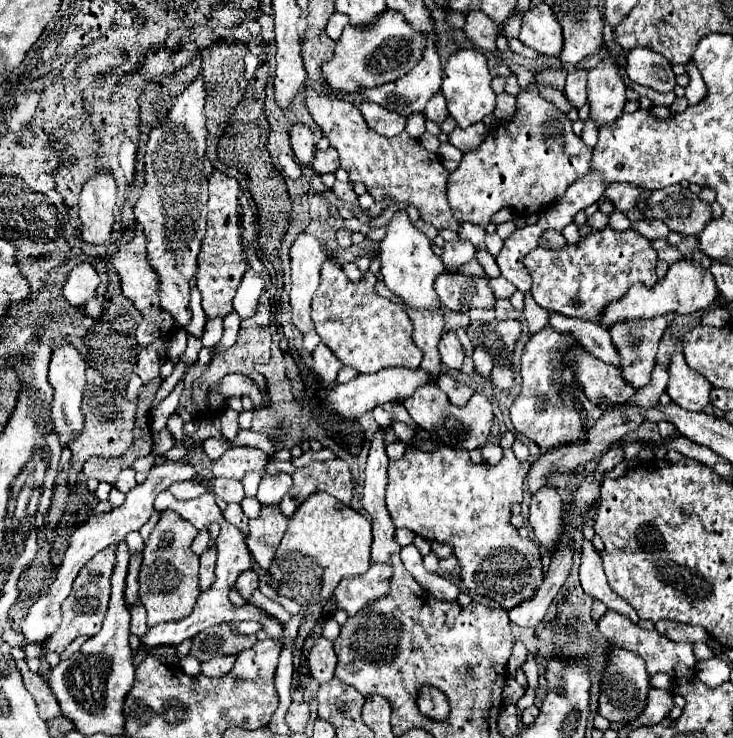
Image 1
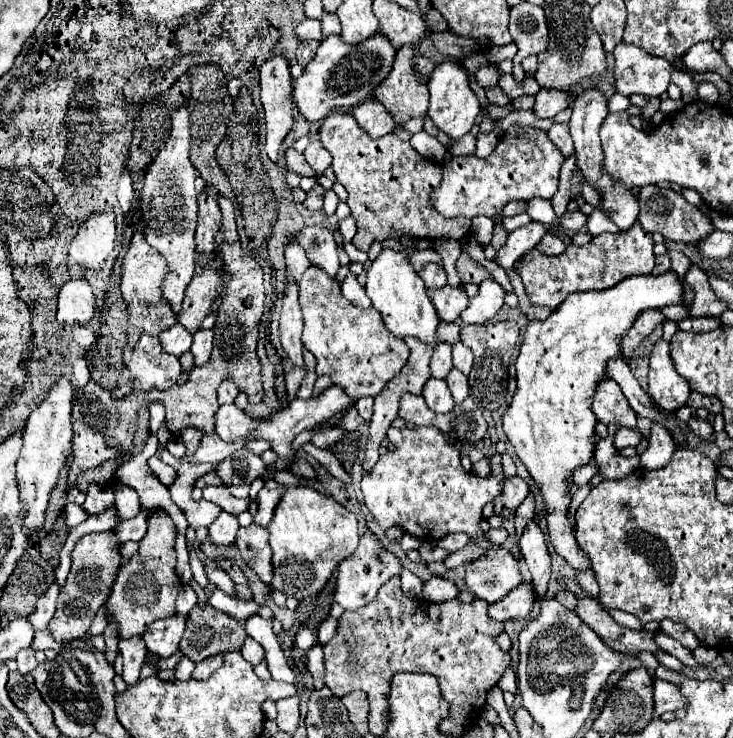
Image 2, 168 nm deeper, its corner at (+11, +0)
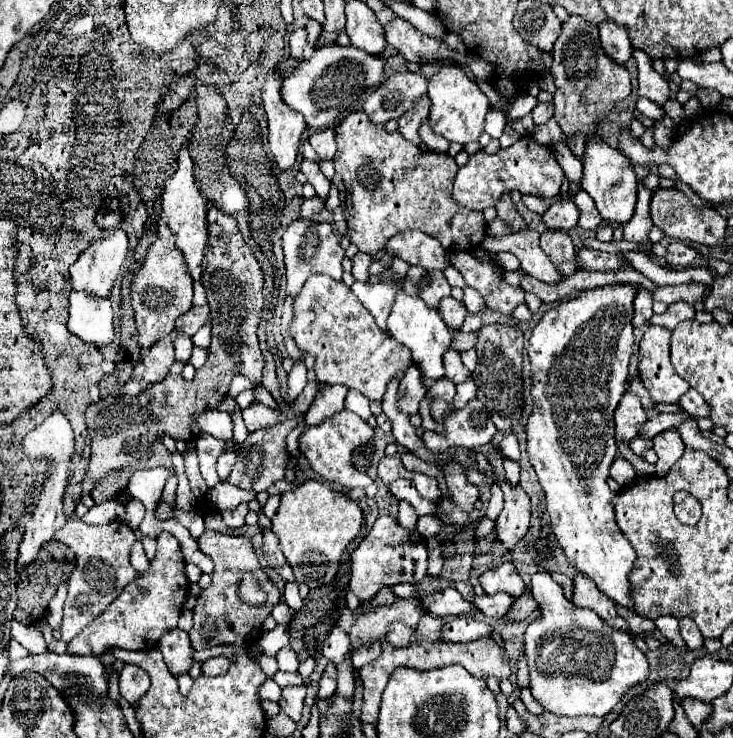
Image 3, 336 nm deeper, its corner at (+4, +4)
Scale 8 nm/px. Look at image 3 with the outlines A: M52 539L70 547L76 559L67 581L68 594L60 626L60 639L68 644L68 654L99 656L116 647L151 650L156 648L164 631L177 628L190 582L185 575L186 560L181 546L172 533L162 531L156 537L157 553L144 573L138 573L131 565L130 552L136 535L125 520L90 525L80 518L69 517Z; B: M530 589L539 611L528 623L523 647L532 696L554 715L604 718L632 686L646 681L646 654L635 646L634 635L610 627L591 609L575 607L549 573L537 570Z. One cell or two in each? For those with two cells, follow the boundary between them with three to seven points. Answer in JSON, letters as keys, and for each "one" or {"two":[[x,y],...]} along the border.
{"A":{"two":[[138,573],[100,614],[67,643]]},"B":"one"}

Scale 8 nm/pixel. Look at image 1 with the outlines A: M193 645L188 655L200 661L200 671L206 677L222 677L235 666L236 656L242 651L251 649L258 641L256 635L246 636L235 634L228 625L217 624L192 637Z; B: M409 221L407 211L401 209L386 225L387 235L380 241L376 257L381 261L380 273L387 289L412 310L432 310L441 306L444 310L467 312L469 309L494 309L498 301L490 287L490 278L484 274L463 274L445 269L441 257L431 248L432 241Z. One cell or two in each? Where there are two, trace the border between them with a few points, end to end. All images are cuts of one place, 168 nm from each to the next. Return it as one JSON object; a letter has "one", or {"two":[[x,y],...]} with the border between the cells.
{"A":{"two":[[235,656],[232,654],[214,656],[200,662]]},"B":{"two":[[446,270],[433,282],[439,304]]}}

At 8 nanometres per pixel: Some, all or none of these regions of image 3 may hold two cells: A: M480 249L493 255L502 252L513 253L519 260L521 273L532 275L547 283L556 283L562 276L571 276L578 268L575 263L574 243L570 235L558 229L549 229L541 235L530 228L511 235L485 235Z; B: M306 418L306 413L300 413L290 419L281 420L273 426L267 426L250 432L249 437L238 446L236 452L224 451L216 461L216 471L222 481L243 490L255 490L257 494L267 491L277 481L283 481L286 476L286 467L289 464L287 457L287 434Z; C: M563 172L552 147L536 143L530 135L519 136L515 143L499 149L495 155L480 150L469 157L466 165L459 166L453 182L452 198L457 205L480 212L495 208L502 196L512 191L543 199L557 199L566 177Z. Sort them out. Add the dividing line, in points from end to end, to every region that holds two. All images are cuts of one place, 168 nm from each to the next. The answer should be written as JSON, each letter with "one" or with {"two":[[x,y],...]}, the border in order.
{"A":{"two":[[540,235],[540,248],[553,267],[562,275]]},"B":{"two":[[236,452],[235,462],[227,475],[228,480]]},"C":"one"}

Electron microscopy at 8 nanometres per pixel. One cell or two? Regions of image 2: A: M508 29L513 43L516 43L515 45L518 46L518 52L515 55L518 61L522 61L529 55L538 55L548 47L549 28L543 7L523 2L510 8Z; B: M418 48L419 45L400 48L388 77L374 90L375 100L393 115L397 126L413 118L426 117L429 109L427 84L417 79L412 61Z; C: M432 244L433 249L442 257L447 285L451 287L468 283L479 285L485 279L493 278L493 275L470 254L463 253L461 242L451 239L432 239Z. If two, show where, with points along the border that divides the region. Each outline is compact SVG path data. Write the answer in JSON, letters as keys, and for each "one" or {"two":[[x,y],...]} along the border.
{"A":"one","B":"one","C":{"two":[[462,251],[457,257],[454,266],[462,283]]}}

